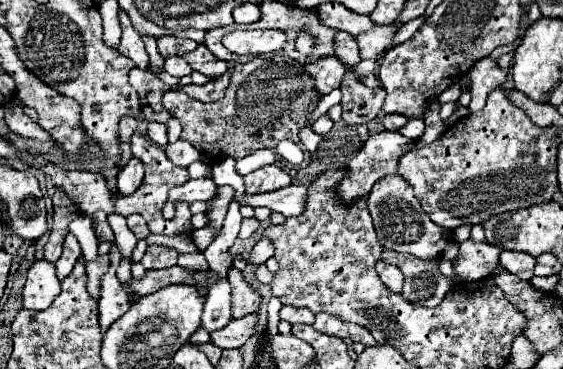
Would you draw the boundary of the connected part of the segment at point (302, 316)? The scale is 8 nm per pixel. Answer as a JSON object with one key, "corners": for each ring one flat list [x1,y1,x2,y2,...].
{"corners":[[285,305,285,307,281,307,279,315,281,315,281,319,285,319,289,323,307,323,307,325,315,323,315,315,309,309,297,309,297,307]]}

